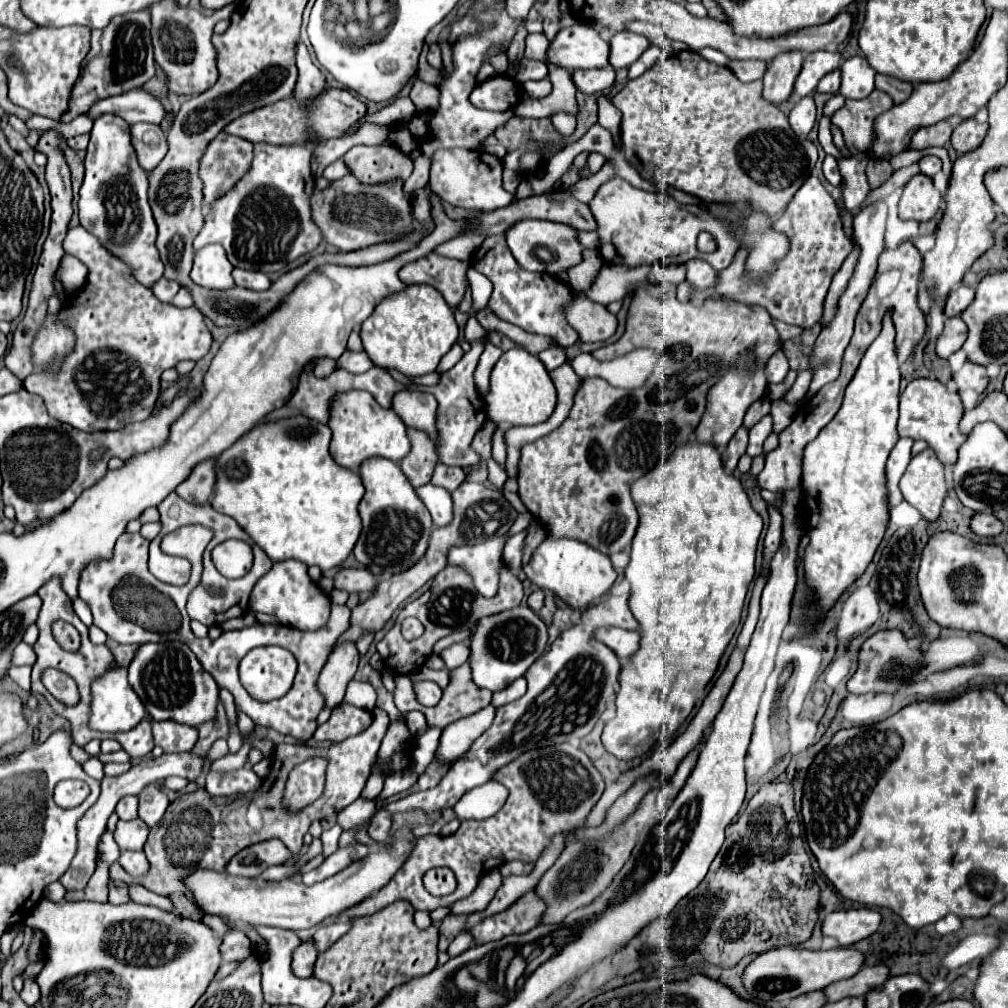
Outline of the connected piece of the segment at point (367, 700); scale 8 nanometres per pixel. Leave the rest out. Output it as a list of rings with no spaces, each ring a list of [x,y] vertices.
[[[351,681],[347,687],[347,693],[345,693],[345,701],[351,701],[357,707],[373,711],[375,703],[377,703],[377,693],[375,693],[373,685],[369,685],[369,683]]]

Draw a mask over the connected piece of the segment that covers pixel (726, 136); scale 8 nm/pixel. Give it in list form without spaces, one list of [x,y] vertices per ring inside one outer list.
[[[695,51],[665,55],[611,99],[623,115],[621,155],[643,179],[681,189],[703,203],[747,201],[777,215],[811,175],[817,147],[799,137],[795,145],[787,117],[761,97],[761,89],[763,81],[743,83]]]

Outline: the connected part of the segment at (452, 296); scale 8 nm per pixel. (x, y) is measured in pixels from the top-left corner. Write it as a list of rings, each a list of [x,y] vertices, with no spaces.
[[[429,253],[421,259],[404,265],[399,270],[398,276],[407,285],[423,283],[435,287],[451,307],[457,307],[467,289],[465,271],[467,271],[465,261]]]

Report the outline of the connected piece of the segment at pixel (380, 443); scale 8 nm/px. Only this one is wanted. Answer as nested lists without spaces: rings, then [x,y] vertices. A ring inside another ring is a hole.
[[[365,391],[341,393],[333,403],[329,427],[333,431],[331,457],[345,469],[359,469],[361,463],[371,457],[385,457],[399,463],[411,451],[405,423],[393,413],[393,409],[381,409]]]

